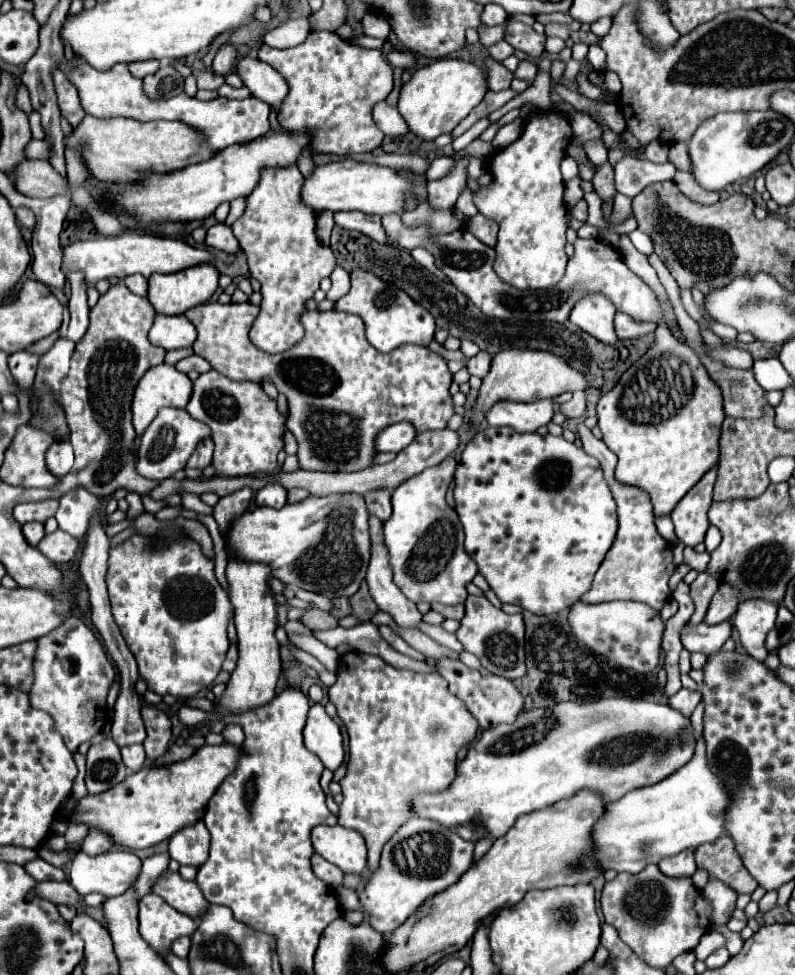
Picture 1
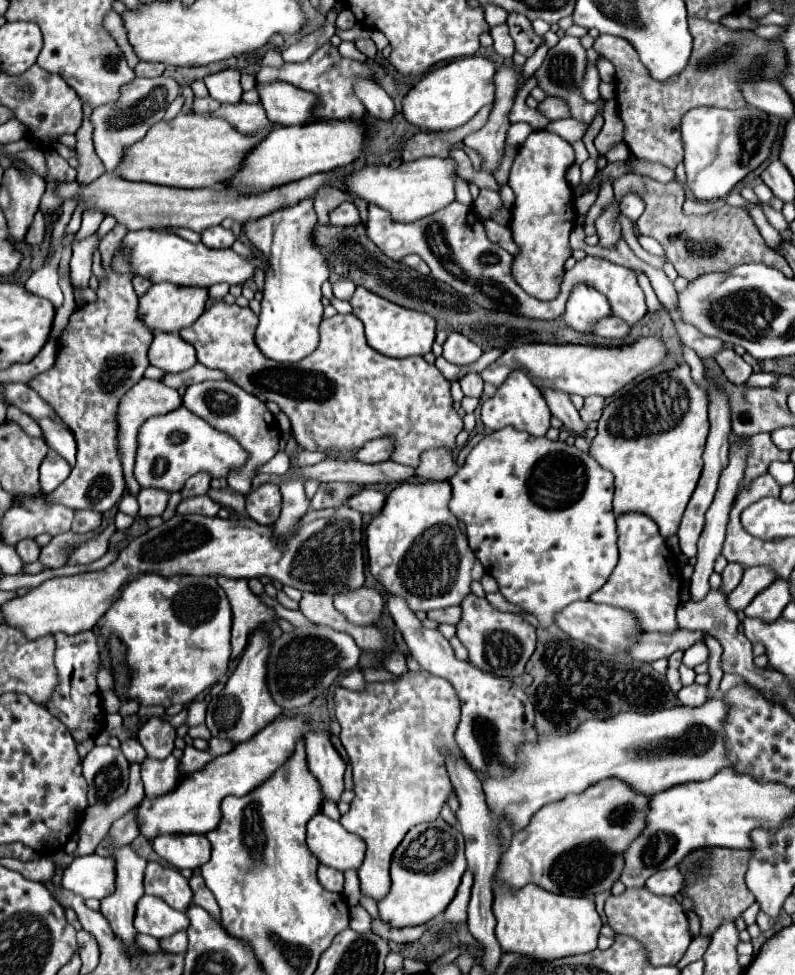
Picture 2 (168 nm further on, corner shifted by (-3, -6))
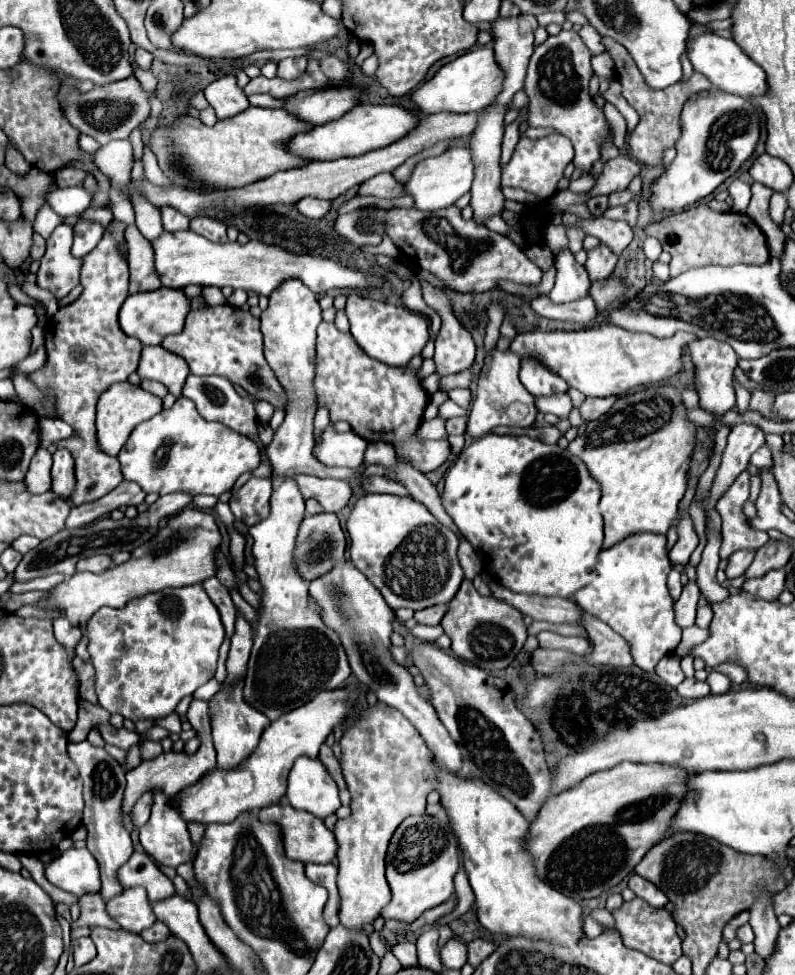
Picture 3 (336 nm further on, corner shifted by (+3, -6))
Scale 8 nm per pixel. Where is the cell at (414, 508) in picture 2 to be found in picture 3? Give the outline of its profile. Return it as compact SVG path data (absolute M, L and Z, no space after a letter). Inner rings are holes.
M365 494L353 508L349 520L347 520L347 532L351 538L351 560L353 564L379 588L383 598L393 610L399 608L411 608L421 610L435 604L449 604L459 590L459 584L463 582L463 570L457 560L457 534L447 528L445 524L439 524L419 500L411 496L393 496L393 494Z

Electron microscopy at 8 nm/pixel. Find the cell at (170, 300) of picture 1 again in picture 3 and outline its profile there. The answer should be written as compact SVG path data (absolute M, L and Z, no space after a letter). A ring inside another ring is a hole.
M157 288L151 292L137 292L131 294L119 312L119 324L121 330L129 336L135 336L141 340L143 346L153 346L153 344L161 344L165 336L169 334L179 334L183 330L187 312L191 310L189 298L185 296L185 292L181 288Z

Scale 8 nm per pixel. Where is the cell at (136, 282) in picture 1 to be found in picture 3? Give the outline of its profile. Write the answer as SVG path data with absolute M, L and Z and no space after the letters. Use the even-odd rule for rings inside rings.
M135 224L127 226L125 240L129 248L129 270L131 270L131 282L129 282L129 294L143 292L143 290L157 290L161 286L159 276L153 266L153 248L147 238L139 232Z

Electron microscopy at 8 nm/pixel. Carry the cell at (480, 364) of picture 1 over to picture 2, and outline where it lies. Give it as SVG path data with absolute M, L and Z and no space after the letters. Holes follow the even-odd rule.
M475 372L467 374L467 376L463 376L463 380L459 380L459 384L461 384L461 390L463 390L465 396L481 398L481 394L483 394L483 380L481 380L479 374L475 374Z

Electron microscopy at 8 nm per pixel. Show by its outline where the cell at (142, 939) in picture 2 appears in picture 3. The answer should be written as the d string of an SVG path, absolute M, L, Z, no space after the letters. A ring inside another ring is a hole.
M87 894L87 896L81 896L79 898L79 904L81 904L81 918L77 922L73 922L71 926L77 928L77 926L91 926L91 924L97 924L97 926L107 926L107 928L121 928L105 910L105 902L101 900L101 894Z

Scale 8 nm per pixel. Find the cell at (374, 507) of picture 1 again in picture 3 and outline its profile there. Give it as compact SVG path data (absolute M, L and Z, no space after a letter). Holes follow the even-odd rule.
M297 476L299 490L305 498L315 498L325 508L325 512L341 512L353 492L347 482L341 480L321 480L317 476Z

